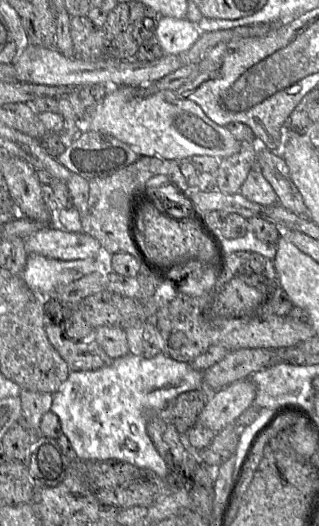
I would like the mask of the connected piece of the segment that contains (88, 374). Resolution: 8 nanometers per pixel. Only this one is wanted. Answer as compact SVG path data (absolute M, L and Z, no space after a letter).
M128 353L94 371L70 372L66 381L53 394L51 411L60 419L62 432L72 444L78 459L116 459L166 477L169 467L146 431L147 414L158 411L166 402L175 400L183 392L203 389L203 371L194 369L189 363L178 362L164 353L152 358Z

